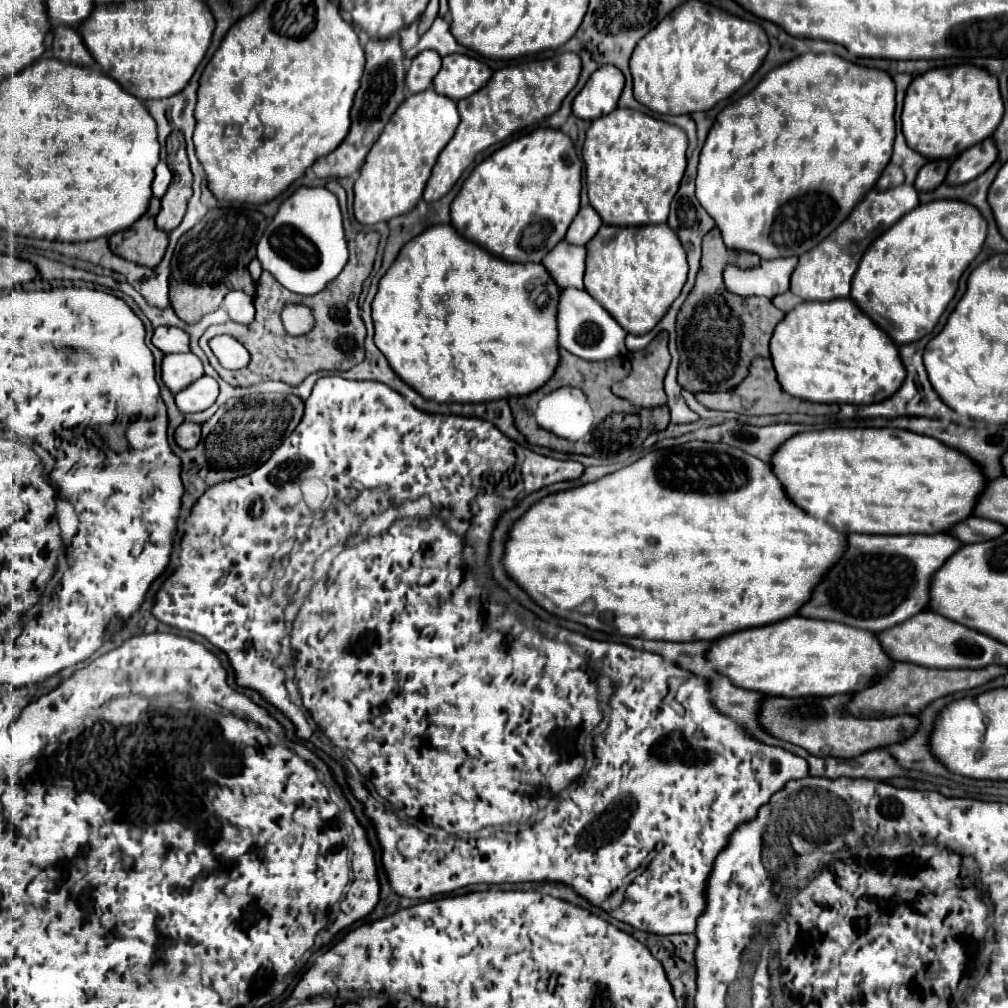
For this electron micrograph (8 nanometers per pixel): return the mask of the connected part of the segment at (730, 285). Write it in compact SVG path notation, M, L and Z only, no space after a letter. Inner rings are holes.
M780 257L780 259L762 259L760 265L750 269L740 269L726 265L722 279L730 293L740 297L776 297L786 293L790 287L790 275L798 263L798 257Z

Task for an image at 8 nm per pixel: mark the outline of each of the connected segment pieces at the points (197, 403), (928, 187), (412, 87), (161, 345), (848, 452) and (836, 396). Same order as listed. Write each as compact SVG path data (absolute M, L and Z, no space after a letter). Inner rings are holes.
M204 375L176 395L176 405L182 413L196 413L214 405L216 397L218 397L218 383L212 377Z
M934 159L934 161L928 161L916 175L916 183L914 187L918 191L932 191L936 189L938 185L942 185L944 177L946 177L946 171L948 171L948 161L946 159Z
M422 51L412 59L412 65L406 73L406 87L410 93L422 93L432 87L432 79L440 71L440 55L436 51Z
M156 327L152 335L152 343L162 353L186 353L188 349L188 333L176 327Z
M828 427L796 433L774 451L770 467L794 505L846 533L942 533L958 519L972 515L972 503L984 487L984 477L976 471L972 459L944 447L938 439L902 429Z
M850 299L796 305L776 325L770 353L784 391L816 403L880 403L898 391L906 375L896 343Z

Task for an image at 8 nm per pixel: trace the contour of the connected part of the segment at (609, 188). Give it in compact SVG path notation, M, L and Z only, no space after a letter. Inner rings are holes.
M614 109L612 113L594 119L586 131L586 141L582 147L590 205L598 211L606 225L626 227L666 223L670 203L686 169L686 147L688 139L680 127L652 119L640 111Z

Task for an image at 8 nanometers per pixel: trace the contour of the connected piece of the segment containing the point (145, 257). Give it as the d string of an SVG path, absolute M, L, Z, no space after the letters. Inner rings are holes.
M154 197L150 201L150 207L146 215L138 221L138 225L132 225L130 237L124 241L118 241L118 245L110 245L116 255L120 255L126 261L132 261L142 267L156 267L156 263L162 261L164 251L168 247L168 235L154 225L154 217L160 211L160 201Z

